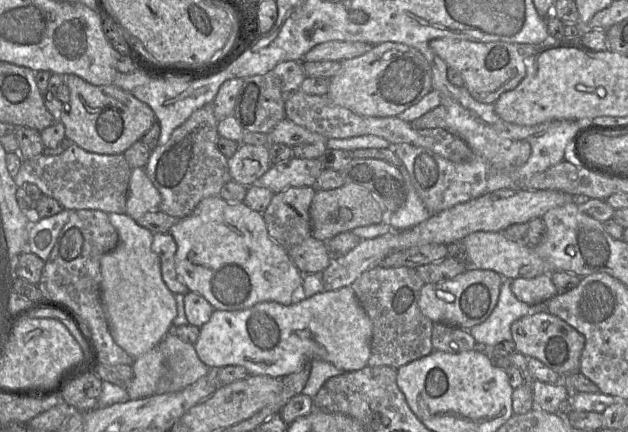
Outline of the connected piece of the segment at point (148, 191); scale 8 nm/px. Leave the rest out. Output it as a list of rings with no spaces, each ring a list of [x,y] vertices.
[[[144,167],[132,169],[126,200],[126,212],[135,221],[150,211],[160,211],[161,195],[148,178]]]

